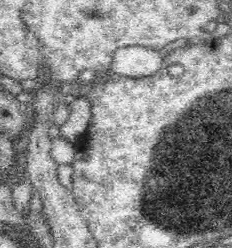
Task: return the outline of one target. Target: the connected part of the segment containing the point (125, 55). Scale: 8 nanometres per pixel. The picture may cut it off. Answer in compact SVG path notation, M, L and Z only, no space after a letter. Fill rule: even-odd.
M133 45L125 47L116 52L111 73L118 73L123 78L137 78L153 75L161 70L164 59L151 48Z

